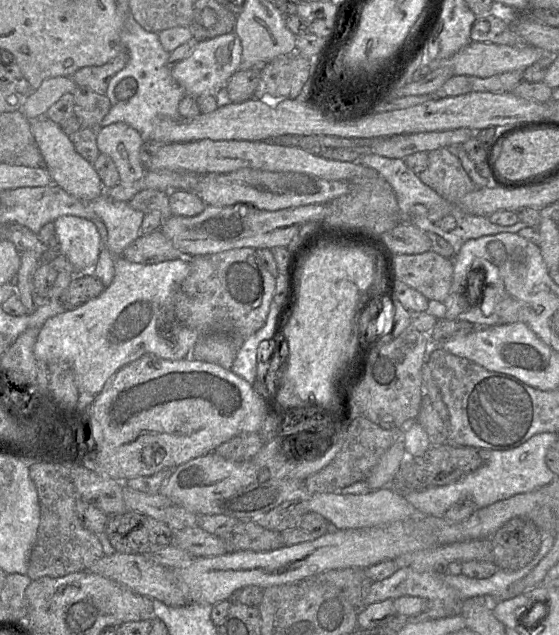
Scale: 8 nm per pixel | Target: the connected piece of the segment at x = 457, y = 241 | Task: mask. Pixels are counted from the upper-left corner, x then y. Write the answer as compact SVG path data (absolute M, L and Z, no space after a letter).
M368 154L352 162L360 162L374 169L391 185L399 205L400 221L407 220L424 232L434 232L442 236L453 247L455 253L470 239L502 232L518 233L522 228L528 227L521 221L511 226L501 226L492 223L487 216L466 213L425 185L419 176L406 165L404 159Z

